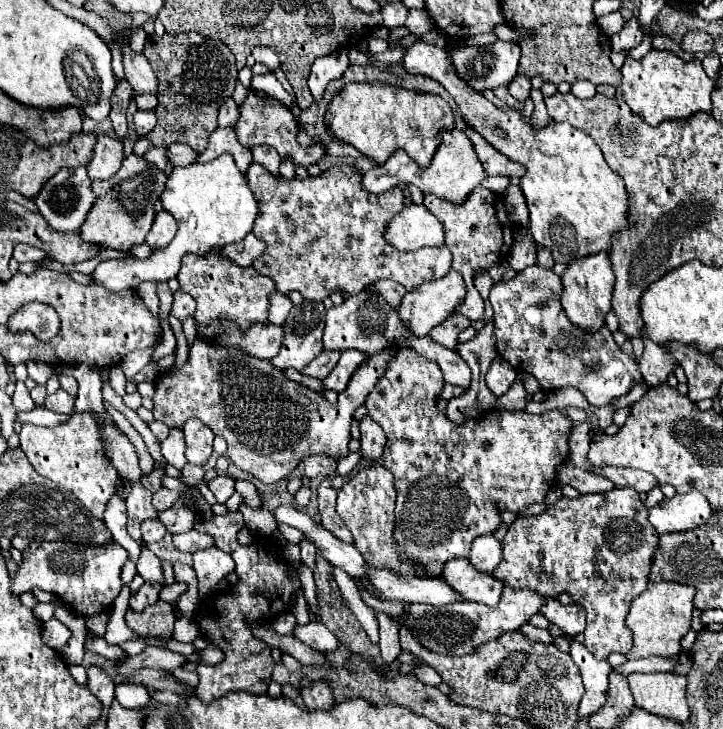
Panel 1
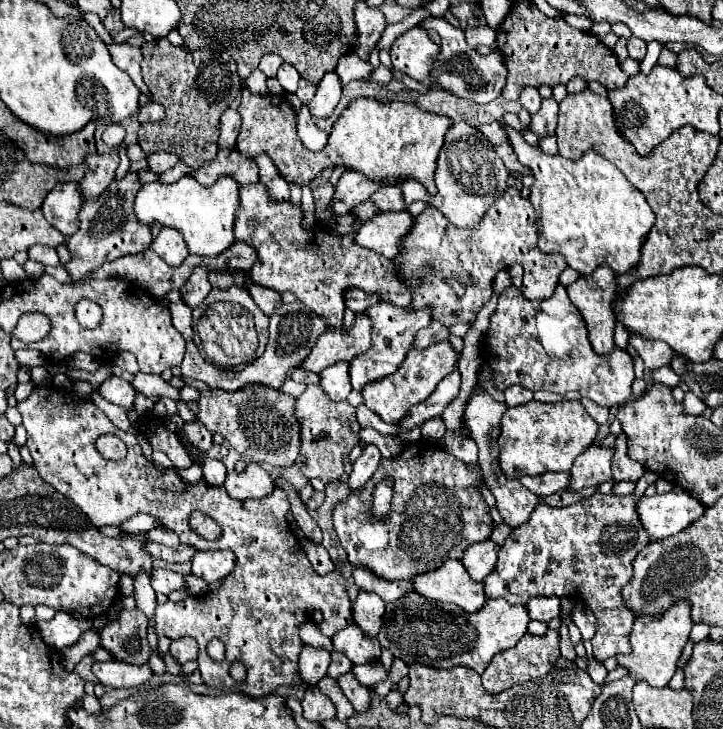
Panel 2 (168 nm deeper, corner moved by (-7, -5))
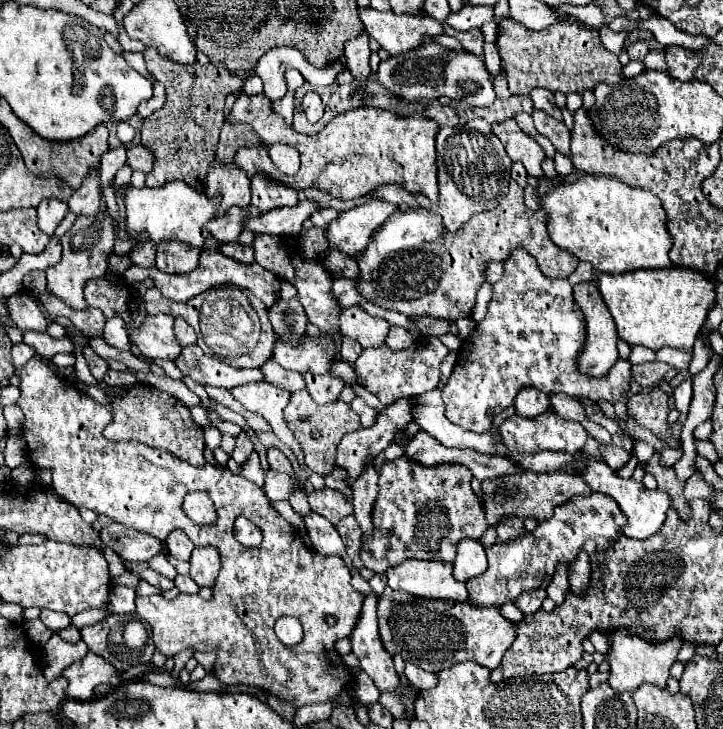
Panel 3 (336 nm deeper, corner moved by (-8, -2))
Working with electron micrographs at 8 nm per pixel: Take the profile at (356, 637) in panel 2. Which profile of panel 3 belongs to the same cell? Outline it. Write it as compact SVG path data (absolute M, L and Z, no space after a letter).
M368 595L364 599L360 619L356 627L352 629L350 645L352 653L358 657L362 671L374 679L374 683L380 687L380 691L398 691L400 697L404 695L404 689L400 687L398 675L394 671L392 655L384 649L380 635L378 635L378 621L376 621L376 595Z

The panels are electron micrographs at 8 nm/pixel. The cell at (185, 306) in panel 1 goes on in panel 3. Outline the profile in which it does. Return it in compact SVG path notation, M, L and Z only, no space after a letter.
M178 317L178 319L174 321L174 333L176 333L178 343L184 345L184 347L196 343L196 331L194 331L182 317Z

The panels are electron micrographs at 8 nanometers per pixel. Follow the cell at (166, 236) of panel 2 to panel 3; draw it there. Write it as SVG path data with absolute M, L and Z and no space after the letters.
M178 239L162 241L156 251L156 267L164 273L188 273L198 265L200 249L188 247Z

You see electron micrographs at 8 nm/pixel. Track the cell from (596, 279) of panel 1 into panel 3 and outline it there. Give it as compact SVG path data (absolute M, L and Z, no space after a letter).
M586 281L586 283L574 285L574 301L586 319L586 343L584 343L584 351L580 355L580 371L584 371L586 375L592 375L592 377L602 377L608 373L612 363L618 359L618 351L616 351L618 333L616 333L614 319L606 307L606 303L602 301L596 281Z

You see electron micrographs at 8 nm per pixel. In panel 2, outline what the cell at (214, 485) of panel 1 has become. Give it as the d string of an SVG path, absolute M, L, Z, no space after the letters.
M249 462L245 472L227 472L225 480L227 494L237 500L247 500L247 498L265 498L273 492L275 484L267 470L263 470L257 462Z

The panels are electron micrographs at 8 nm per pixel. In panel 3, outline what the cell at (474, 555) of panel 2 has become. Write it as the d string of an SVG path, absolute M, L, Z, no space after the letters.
M462 539L458 543L458 555L456 555L456 561L454 561L456 579L468 581L472 577L478 577L484 571L486 571L484 545L480 541Z

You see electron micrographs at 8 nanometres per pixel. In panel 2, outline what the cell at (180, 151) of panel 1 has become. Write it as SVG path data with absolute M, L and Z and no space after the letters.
M169 152L147 154L149 170L151 170L151 172L155 172L155 174L163 174L163 172L167 172L167 170L169 170L169 168L173 168L177 162L179 162L179 158L177 158L175 154L169 154Z

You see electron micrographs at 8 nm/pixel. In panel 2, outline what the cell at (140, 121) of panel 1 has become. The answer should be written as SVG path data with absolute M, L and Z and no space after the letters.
M149 102L149 104L145 104L145 106L139 110L139 114L137 114L137 118L139 118L141 124L159 122L159 120L163 120L163 116L165 116L165 110L163 110L163 106L161 106L159 102Z

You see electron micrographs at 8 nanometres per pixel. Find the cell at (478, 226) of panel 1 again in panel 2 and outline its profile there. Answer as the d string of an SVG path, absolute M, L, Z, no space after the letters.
M507 188L505 194L487 210L483 222L475 230L459 230L443 218L439 210L427 206L419 216L415 216L413 228L405 238L401 238L401 252L395 256L395 266L403 274L407 286L411 286L411 306L407 310L429 308L433 320L453 326L457 322L471 324L479 308L493 294L493 280L499 270L521 264L525 268L523 294L529 300L549 298L557 284L559 274L567 268L561 254L545 254L537 246L539 228L531 202L519 194L517 188Z

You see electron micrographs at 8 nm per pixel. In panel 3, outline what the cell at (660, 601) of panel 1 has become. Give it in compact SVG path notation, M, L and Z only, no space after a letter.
M620 629L618 633L614 633L612 651L608 653L608 661L610 661L608 683L612 685L614 691L636 691L642 683L652 683L664 689L670 677L670 667L674 665L680 647L682 647L682 635L678 631L666 641L648 641L634 631Z

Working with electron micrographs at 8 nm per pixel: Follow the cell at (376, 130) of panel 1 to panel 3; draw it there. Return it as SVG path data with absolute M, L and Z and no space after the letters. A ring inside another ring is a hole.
M240 93L228 119L232 123L248 123L256 131L262 143L240 147L234 155L234 163L242 167L250 177L256 171L264 171L274 181L282 181L292 189L320 187L334 197L354 199L362 197L368 191L376 189L382 183L398 183L410 193L424 193L430 201L438 201L438 181L436 181L436 149L434 141L440 131L438 123L420 113L412 115L396 115L394 111L374 109L374 107L356 107L352 111L344 111L328 123L320 135L308 137L296 133L292 125L284 121L272 109L272 101L260 95ZM272 143L286 143L298 149L302 167L296 175L284 175L276 169L268 155L268 147Z

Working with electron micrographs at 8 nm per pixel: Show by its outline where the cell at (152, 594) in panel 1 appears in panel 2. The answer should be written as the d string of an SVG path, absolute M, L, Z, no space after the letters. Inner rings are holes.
M131 610L131 612L121 612L117 620L105 624L97 634L101 640L101 646L119 662L127 664L147 664L151 656L151 648L147 644L147 616L141 610ZM137 636L141 640L141 652L129 654L123 650L123 642L127 638Z

